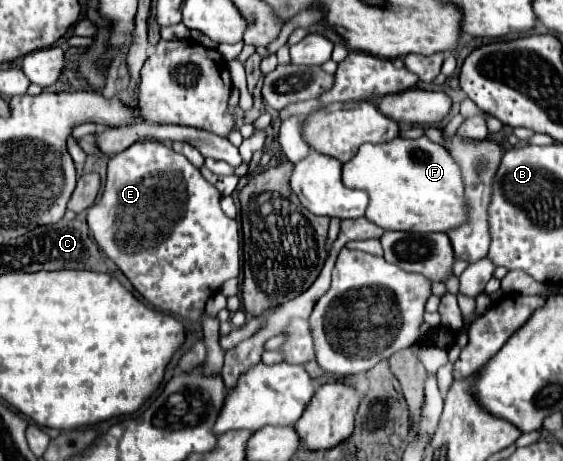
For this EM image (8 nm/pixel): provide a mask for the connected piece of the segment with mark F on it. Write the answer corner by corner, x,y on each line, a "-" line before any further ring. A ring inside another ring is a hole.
420,136
416,140
402,140
394,138
382,144
362,144
352,160
342,166
342,182
348,188
358,188
368,192
370,202
364,212
364,218
372,224
380,226
384,231
404,231
417,234
424,232
448,232
448,228
456,228
464,222
466,208
464,208
464,184
460,180
460,168
448,152

